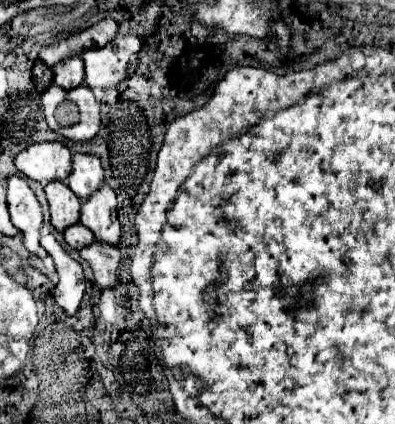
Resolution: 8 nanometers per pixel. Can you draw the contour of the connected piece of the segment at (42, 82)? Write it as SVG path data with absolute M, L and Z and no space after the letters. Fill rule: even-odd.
M37 60L33 66L33 82L35 82L37 92L45 92L47 86L53 84L53 70Z

